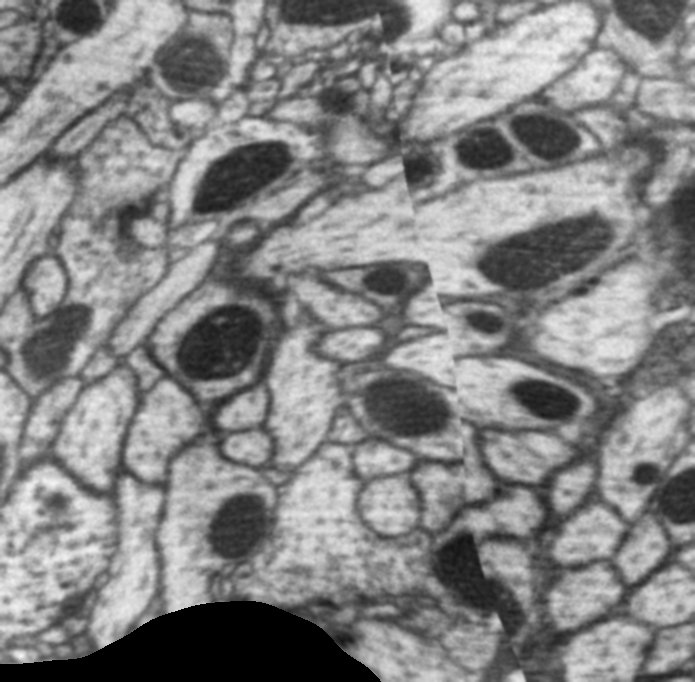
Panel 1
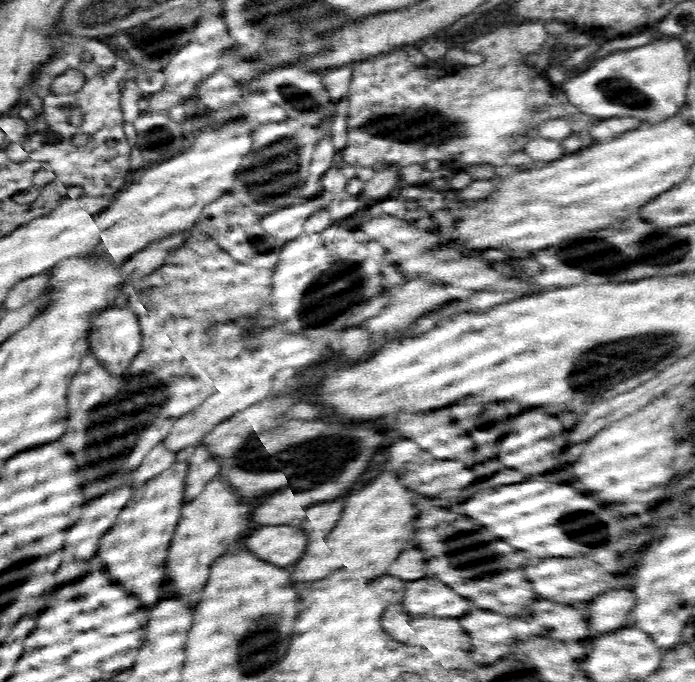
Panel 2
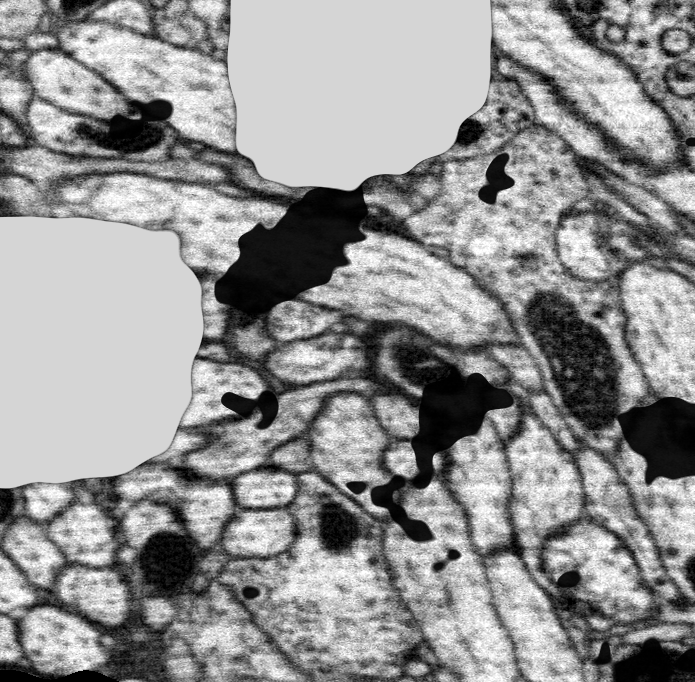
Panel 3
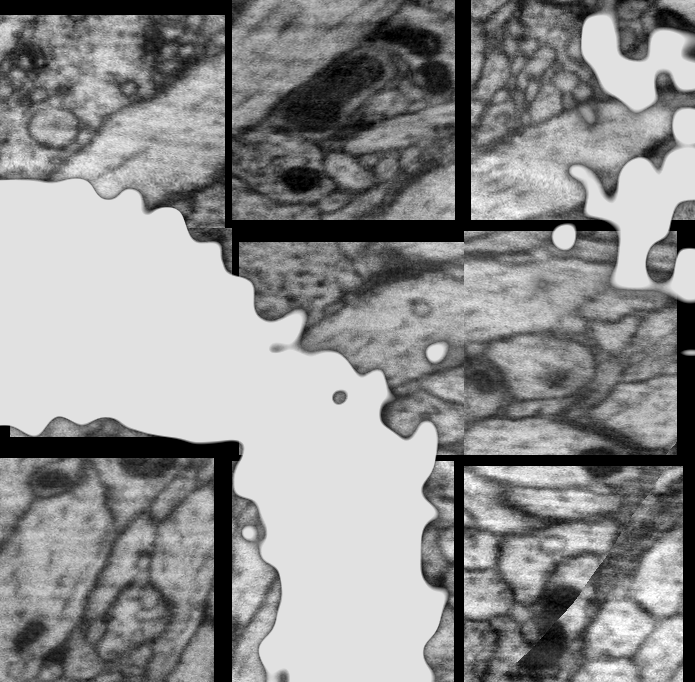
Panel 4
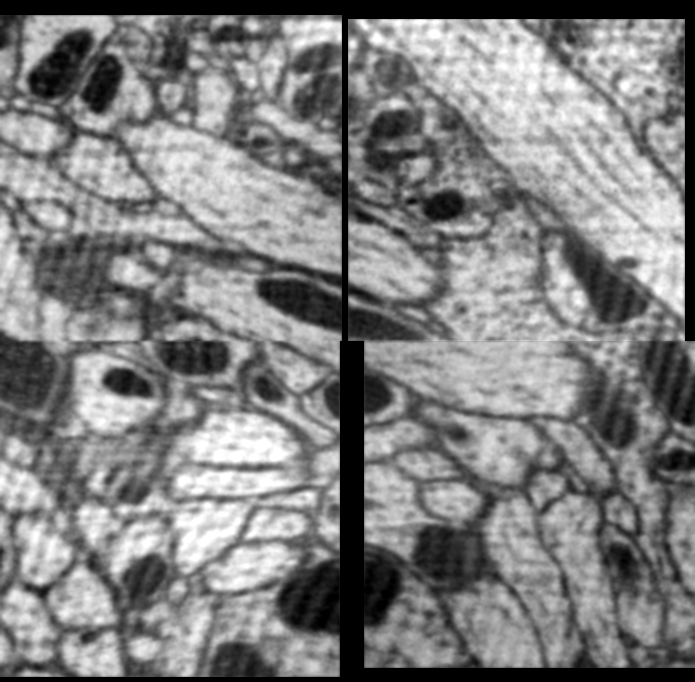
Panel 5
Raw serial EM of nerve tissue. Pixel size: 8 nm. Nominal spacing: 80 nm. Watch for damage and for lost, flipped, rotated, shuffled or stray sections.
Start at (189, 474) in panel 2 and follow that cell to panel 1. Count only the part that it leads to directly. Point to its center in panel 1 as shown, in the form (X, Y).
(147, 371)

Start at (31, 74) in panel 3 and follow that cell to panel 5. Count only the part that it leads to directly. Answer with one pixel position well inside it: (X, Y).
(100, 166)

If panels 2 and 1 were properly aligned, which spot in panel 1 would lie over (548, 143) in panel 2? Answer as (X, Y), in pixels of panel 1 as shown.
(459, 24)

